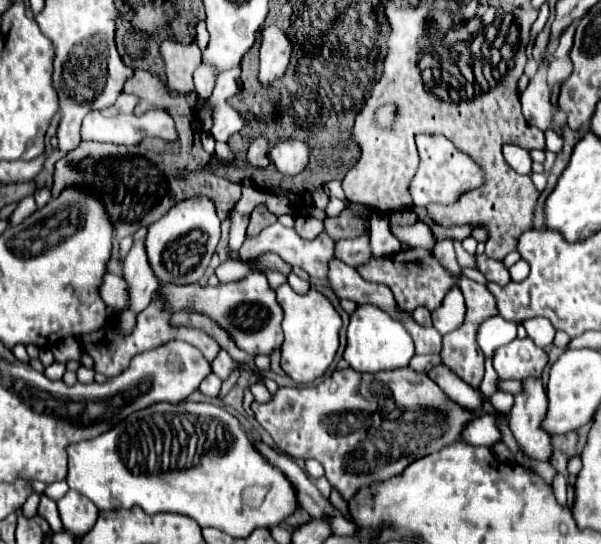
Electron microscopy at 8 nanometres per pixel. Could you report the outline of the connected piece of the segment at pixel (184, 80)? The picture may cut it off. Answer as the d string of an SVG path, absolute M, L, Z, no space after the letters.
M166 39L160 45L160 57L166 65L166 85L168 89L178 91L182 97L194 91L192 73L202 63L200 49L196 43L184 45L174 39Z

